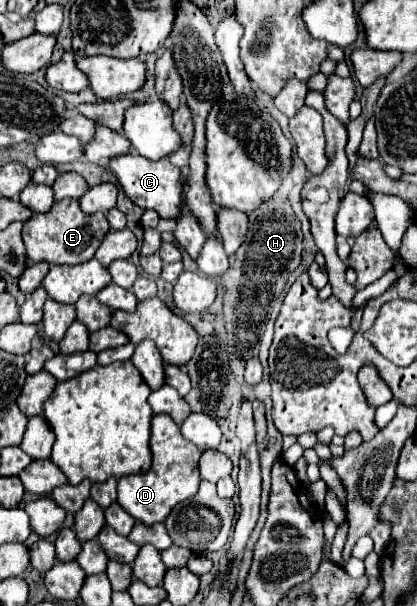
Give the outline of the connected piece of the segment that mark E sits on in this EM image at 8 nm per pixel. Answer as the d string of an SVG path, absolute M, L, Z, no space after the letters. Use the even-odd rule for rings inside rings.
M77 199L55 201L51 211L45 215L33 215L23 225L23 241L27 247L27 259L31 263L47 261L51 265L77 265L95 257L101 241L109 233L109 223L105 213L83 213Z

